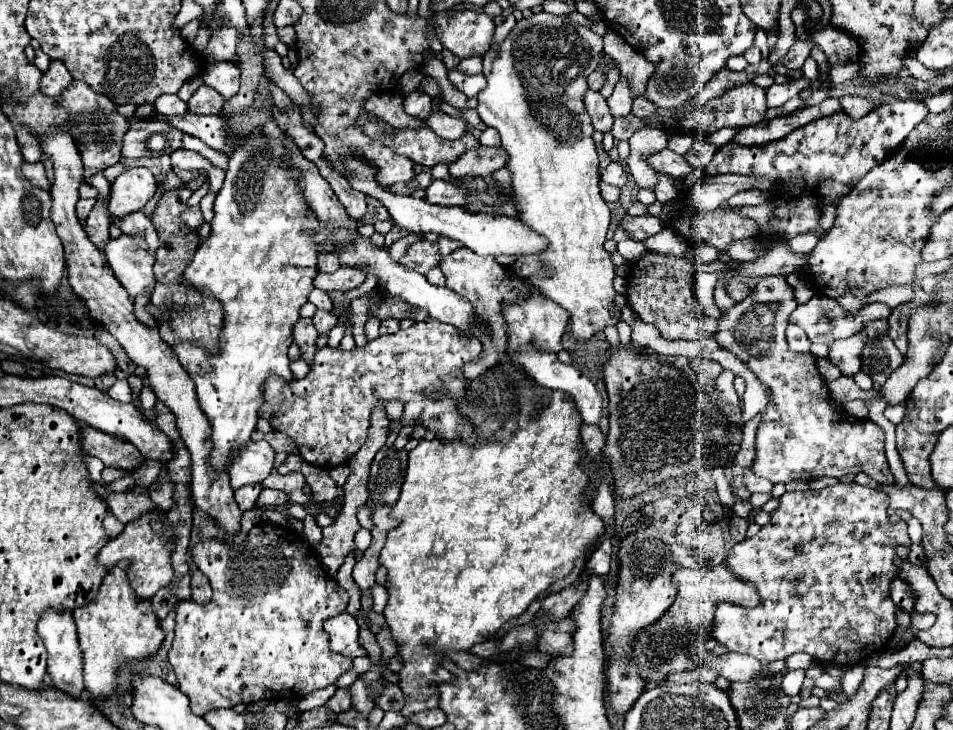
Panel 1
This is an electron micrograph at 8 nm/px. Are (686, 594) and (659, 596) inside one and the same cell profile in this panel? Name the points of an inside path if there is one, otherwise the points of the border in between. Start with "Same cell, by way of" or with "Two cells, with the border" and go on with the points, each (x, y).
Two cells, with the border (640, 631), (647, 625), (651, 625), (652, 622), (657, 621), (675, 601), (677, 588), (673, 585), (672, 576), (677, 569), (701, 570), (715, 567)

